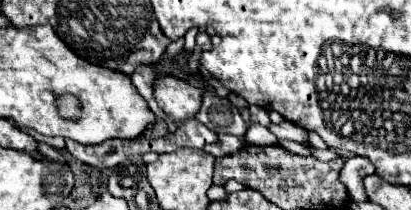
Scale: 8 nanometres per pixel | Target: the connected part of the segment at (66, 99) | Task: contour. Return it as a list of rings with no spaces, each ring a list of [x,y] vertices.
[[[60,94],[58,100],[56,100],[56,108],[60,112],[60,116],[64,118],[78,118],[82,114],[82,106],[80,106],[80,100],[76,96],[70,96],[70,94]]]

